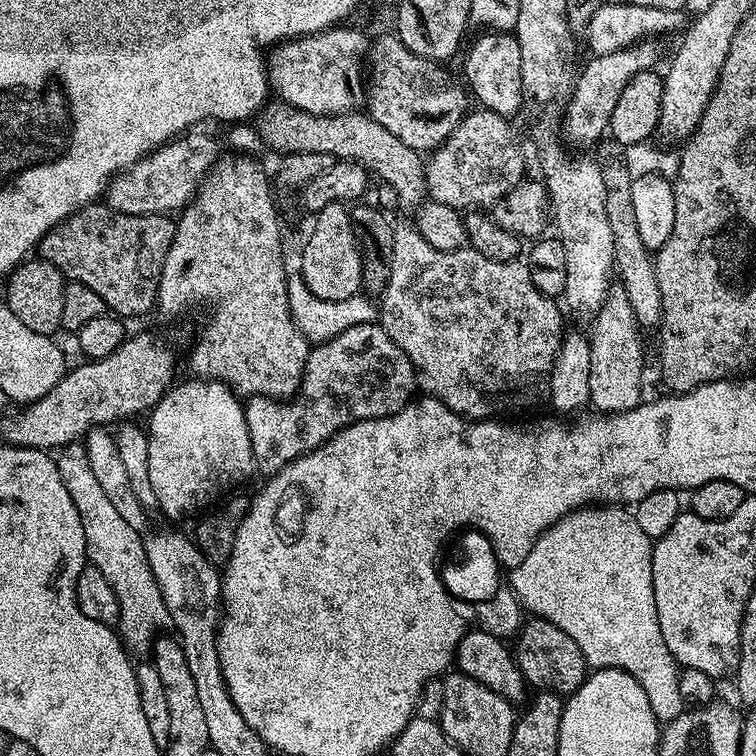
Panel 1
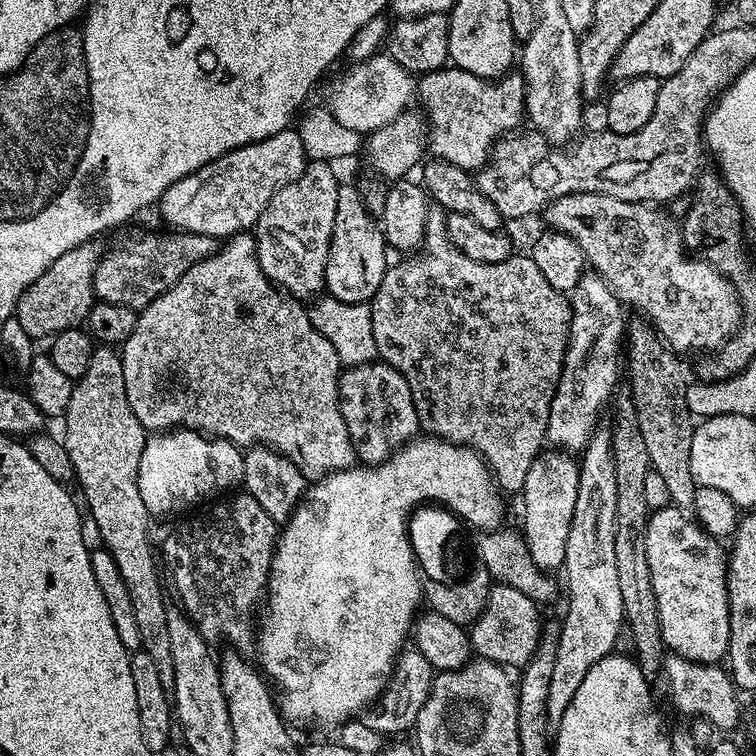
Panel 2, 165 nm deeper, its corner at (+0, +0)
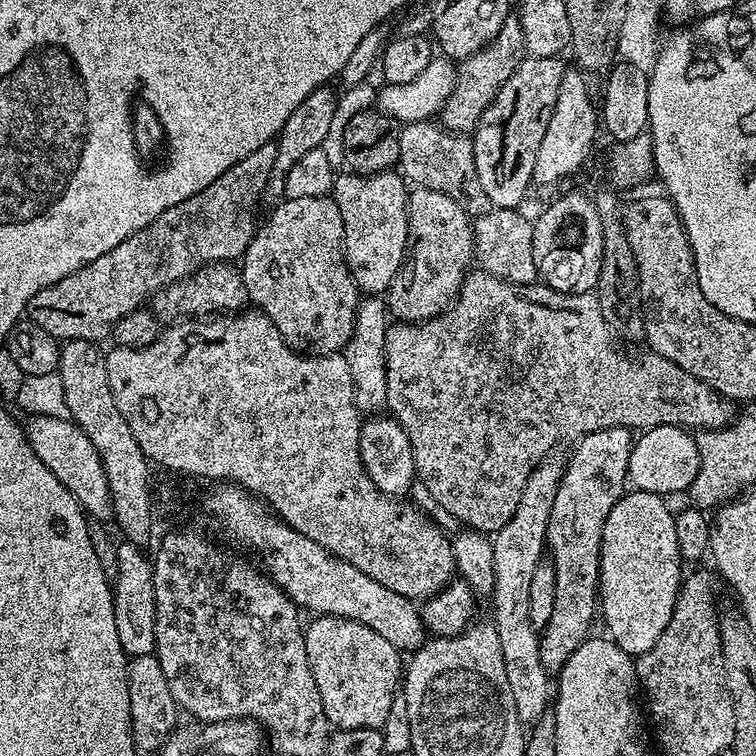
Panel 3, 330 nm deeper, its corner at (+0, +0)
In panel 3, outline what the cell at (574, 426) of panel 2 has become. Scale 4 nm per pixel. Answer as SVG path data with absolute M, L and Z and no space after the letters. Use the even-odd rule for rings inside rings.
M556 458L543 460L526 482L526 490L518 500L514 518L510 518L510 522L506 522L506 526L502 526L502 530L498 530L491 537L494 550L494 586L490 593L492 599L490 620L498 630L498 642L502 642L502 662L506 665L506 682L510 682L510 695L514 697L514 706L518 706L518 718L526 726L537 724L546 715L554 696L553 685L551 683L548 685L550 673L546 670L546 666L542 666L542 657L538 654L540 632L534 626L530 626L530 581L534 570L538 570L538 566L546 556L550 510L554 510L554 494L558 494L563 473L564 464L561 461L556 461Z

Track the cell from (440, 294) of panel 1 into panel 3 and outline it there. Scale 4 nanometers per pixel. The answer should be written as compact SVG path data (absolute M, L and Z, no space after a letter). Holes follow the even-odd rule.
M483 270L469 271L464 277L459 296L448 311L435 316L433 320L393 323L385 334L386 408L392 419L399 422L402 430L406 430L406 438L410 438L416 480L424 484L426 490L434 494L434 502L438 502L438 506L445 510L450 510L453 518L465 529L481 534L495 534L502 530L502 526L506 526L506 522L510 522L510 518L514 518L514 510L518 506L518 500L522 498L522 492L526 490L526 482L535 468L553 455L552 447L560 439L575 442L581 436L603 428L647 430L658 426L678 426L689 430L703 430L724 428L733 423L738 412L737 405L725 396L719 396L713 388L706 386L706 382L694 378L694 374L686 374L682 366L674 366L670 358L662 358L654 351L644 350L641 356L631 360L620 353L619 346L621 347L617 337L612 335L606 318L602 318L602 306L598 306L595 291L566 294L549 288L543 282L515 284Z

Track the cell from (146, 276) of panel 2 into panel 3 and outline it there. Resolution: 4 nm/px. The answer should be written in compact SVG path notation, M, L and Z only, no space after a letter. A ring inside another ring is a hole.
M221 262L202 266L193 276L158 290L150 301L150 311L161 325L171 326L189 318L204 318L209 314L235 314L247 309L249 304L243 271L235 263Z

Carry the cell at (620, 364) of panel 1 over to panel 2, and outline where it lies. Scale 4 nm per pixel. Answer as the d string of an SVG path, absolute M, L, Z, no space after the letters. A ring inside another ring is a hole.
M597 427L579 457L580 481L578 502L574 506L574 522L570 522L570 538L566 538L566 558L562 575L568 583L568 613L558 631L554 675L550 678L550 694L546 698L549 725L559 726L566 706L574 702L578 686L582 686L590 666L613 655L620 628L625 627L622 593L618 586L618 565L614 559L614 510L618 507L618 474L612 453L612 434L607 427Z

